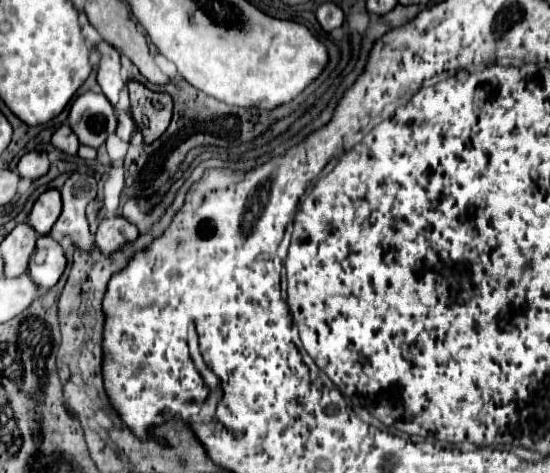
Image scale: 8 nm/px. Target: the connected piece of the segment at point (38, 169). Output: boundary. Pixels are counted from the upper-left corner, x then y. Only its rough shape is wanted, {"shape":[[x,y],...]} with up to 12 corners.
{"shape":[[29,153],[19,161],[19,175],[37,179],[47,173],[45,153]]}

